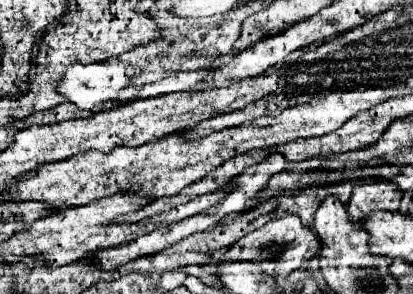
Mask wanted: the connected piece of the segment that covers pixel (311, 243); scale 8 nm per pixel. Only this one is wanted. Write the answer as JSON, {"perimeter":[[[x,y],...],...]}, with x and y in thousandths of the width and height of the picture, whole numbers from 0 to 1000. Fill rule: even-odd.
{"perimeter":[[[690,731],[680,745],[661,745],[632,779],[617,779],[613,793],[579,813],[569,833],[559,833],[530,888],[632,888],[632,895],[661,895],[666,922],[661,942],[695,942],[705,922],[724,915],[734,888],[758,881],[777,847],[777,827],[768,813],[768,793],[758,779],[743,779],[729,765],[729,745],[719,731]]]}

